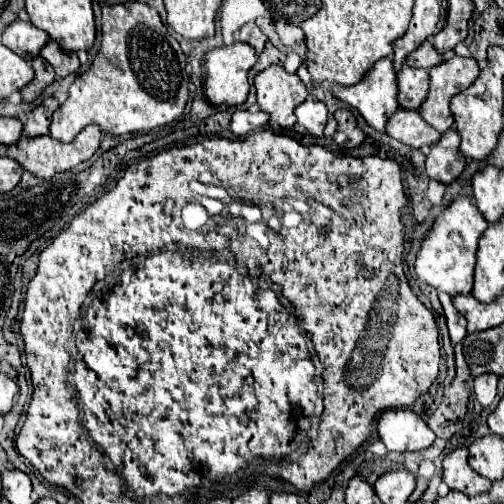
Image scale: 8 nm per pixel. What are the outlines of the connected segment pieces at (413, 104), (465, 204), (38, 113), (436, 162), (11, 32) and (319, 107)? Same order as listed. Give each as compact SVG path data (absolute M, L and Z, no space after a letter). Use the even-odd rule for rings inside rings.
M403 64L403 68L397 72L397 84L399 84L399 106L407 110L419 110L427 96L429 72Z
M457 196L449 202L449 206L433 220L431 230L423 236L421 248L415 258L415 272L421 280L437 288L439 292L469 294L473 290L473 268L475 268L475 252L481 234L487 230L487 220L475 206L473 198Z
M45 98L35 110L31 110L27 114L27 122L23 126L23 136L25 138L33 138L33 136L49 134L51 116L57 110L57 106L59 106L59 102L55 98Z
M451 128L441 134L439 144L433 144L427 154L427 176L449 184L465 168L465 158L459 152L459 134Z
M15 20L13 24L9 24L1 36L3 46L13 50L27 62L33 60L35 56L39 56L41 48L47 44L47 40L49 40L47 32L35 28L31 22L23 22L23 20Z
M307 98L303 104L295 108L297 124L303 126L313 136L323 136L323 128L327 124L327 106L319 100Z

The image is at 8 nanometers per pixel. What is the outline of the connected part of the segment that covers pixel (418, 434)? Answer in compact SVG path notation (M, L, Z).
M411 408L385 410L377 420L379 440L393 452L423 450L433 444L433 430Z

